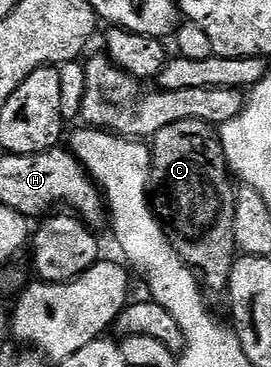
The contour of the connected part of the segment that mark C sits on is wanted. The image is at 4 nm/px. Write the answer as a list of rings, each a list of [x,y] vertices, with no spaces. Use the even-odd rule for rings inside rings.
[[[180,120],[154,134],[150,151],[149,193],[162,230],[184,264],[198,275],[199,282],[207,291],[225,291],[236,261],[236,186],[222,151],[221,137],[211,123]]]

